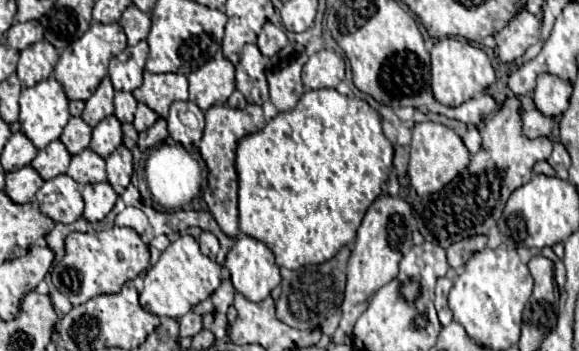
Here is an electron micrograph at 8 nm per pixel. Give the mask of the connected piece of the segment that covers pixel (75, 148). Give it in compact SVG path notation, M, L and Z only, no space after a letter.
M71 117L61 133L61 143L67 147L71 155L81 153L91 143L91 127L81 117Z

